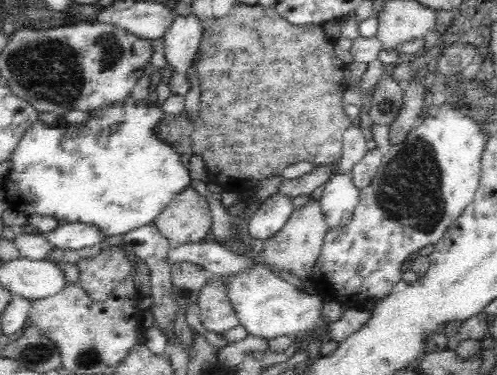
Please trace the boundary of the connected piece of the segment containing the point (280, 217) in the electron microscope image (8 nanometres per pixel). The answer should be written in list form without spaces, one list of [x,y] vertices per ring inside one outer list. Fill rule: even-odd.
[[[270,195],[259,203],[256,212],[248,218],[248,233],[257,240],[265,240],[281,230],[293,212],[292,199]]]

